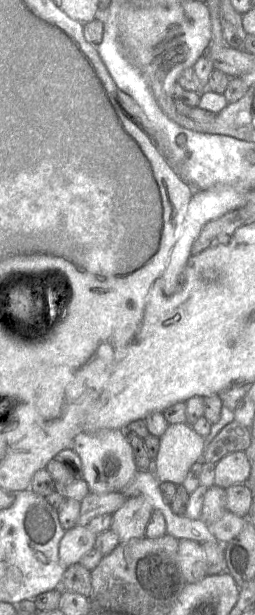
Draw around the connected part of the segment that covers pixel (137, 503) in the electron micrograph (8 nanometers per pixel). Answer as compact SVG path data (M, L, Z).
M144 496L128 497L112 514L110 529L117 534L119 543L145 536L152 511L153 507Z

